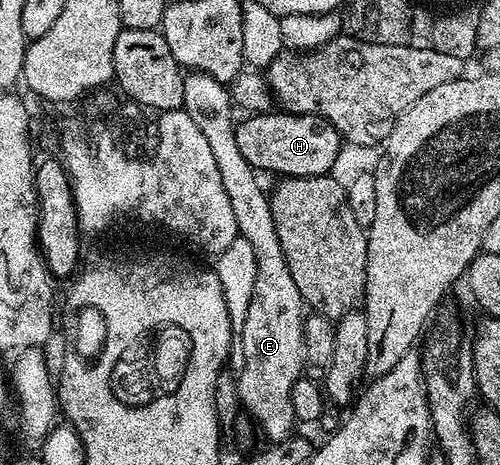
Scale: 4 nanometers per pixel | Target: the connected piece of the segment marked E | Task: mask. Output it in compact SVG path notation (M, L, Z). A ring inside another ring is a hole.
M198 73L184 74L183 88L185 97L181 110L189 113L197 129L201 129L213 158L217 160L221 185L225 185L225 193L229 196L239 235L253 245L253 253L257 257L257 277L253 281L249 313L237 335L238 343L245 349L245 369L241 369L237 383L239 399L252 424L267 441L278 441L288 438L297 427L291 394L293 385L304 374L307 362L307 338L303 332L305 304L301 293L297 293L293 273L289 273L289 265L281 253L281 241L277 237L277 225L273 225L268 192L263 192L256 168L251 167L249 161L241 157L241 149L237 149L237 111L232 104L230 90L221 81Z

